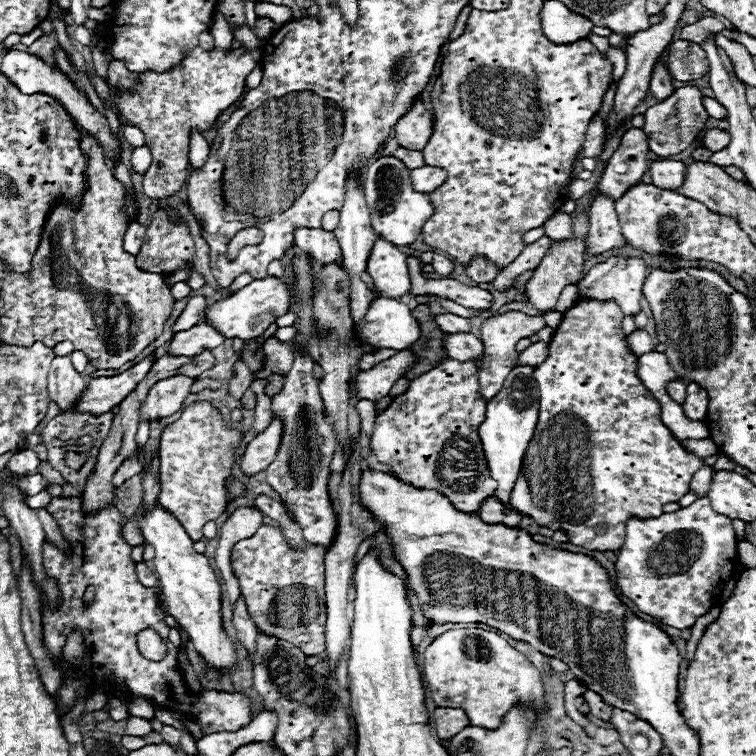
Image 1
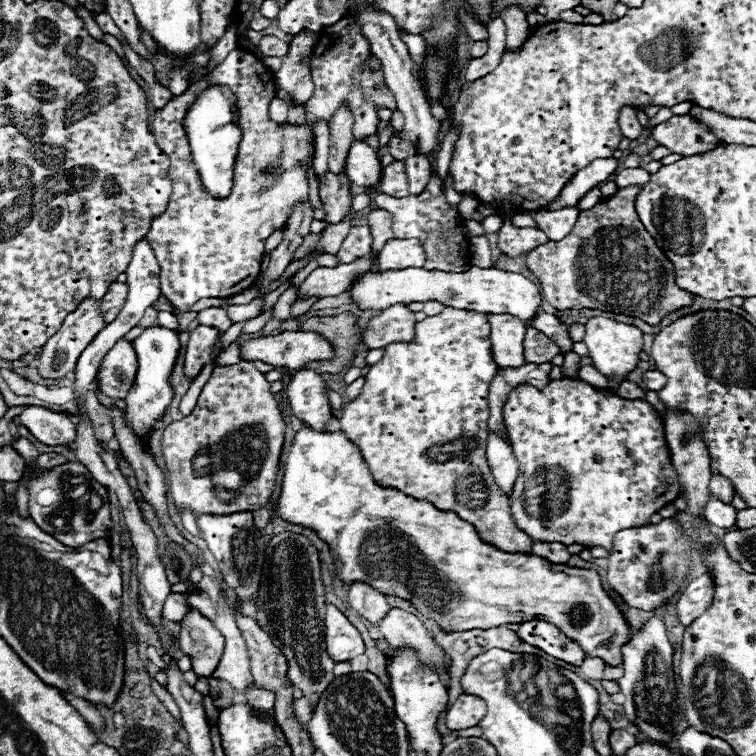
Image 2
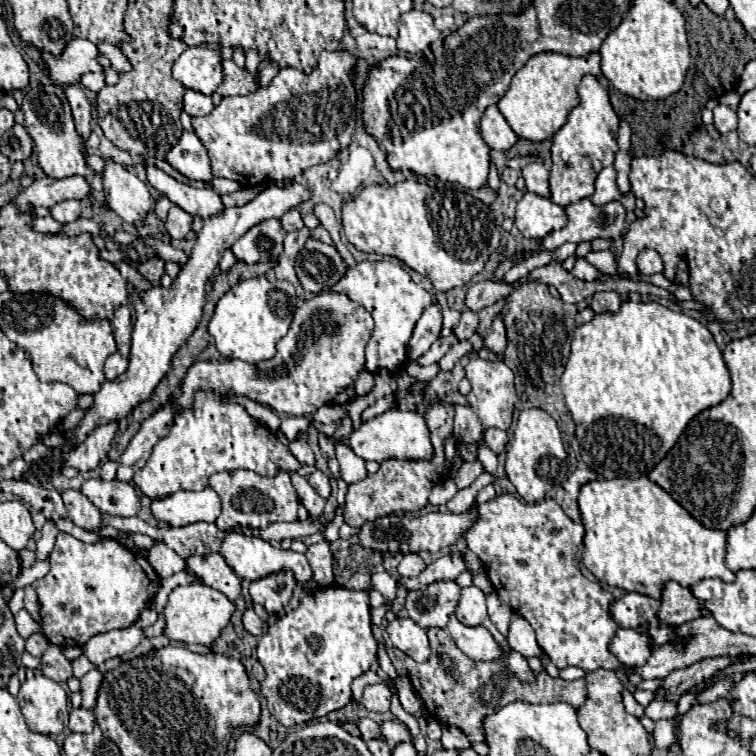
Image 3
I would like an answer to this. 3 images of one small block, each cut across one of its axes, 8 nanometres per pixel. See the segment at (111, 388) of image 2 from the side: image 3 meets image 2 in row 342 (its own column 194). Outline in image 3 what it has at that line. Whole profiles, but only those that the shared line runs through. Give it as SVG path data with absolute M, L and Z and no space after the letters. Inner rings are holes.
M324 50L310 74L296 68L280 68L268 86L260 86L248 96L222 98L208 116L192 116L192 128L208 150L214 176L232 178L242 186L258 186L286 178L292 180L304 170L328 162L340 150L348 148L356 124L356 90L350 84L350 70L354 64L356 58L348 52Z

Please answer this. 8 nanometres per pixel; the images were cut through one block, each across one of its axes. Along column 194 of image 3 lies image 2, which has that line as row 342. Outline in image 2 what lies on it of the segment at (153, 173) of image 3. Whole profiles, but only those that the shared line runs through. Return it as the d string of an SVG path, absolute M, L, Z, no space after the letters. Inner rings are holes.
M198 326L190 332L190 340L186 344L186 374L198 376L200 370L210 362L210 352L220 338L220 330L214 326Z

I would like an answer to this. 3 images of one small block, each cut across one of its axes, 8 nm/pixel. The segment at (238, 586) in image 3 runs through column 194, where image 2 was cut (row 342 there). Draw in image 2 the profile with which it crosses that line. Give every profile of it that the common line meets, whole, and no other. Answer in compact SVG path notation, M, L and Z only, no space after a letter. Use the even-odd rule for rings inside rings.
M538 312L538 316L530 322L530 326L538 328L538 330L544 332L550 340L554 340L554 342L560 346L560 352L562 352L562 354L568 352L568 350L572 350L574 342L572 342L572 338L570 338L570 334L568 334L568 326L562 324L558 316L546 314L546 312Z

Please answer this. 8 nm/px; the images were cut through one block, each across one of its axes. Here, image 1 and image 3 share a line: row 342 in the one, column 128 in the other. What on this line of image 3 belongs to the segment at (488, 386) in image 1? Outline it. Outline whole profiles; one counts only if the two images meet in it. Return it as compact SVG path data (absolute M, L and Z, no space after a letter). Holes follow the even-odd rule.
M100 478L86 480L82 492L90 498L90 502L106 512L116 516L136 516L140 510L140 498L132 484L128 482L104 482Z

